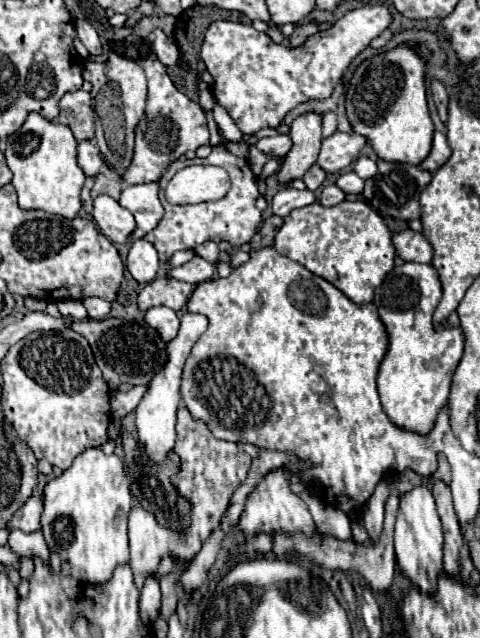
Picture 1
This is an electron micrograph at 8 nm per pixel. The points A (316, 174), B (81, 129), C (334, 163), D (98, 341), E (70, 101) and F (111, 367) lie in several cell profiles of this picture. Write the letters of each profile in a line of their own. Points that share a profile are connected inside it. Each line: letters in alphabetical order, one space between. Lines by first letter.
A
B E
C
D F

